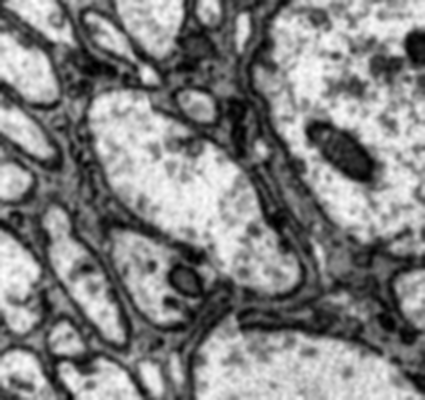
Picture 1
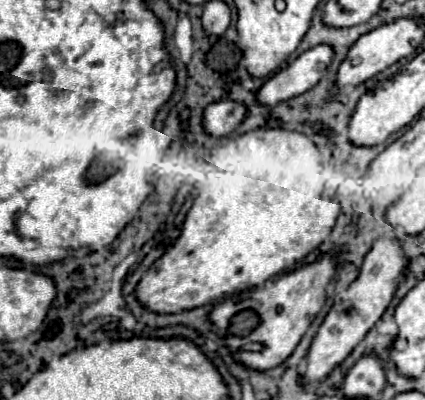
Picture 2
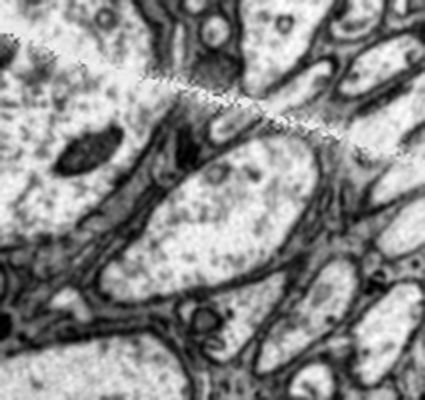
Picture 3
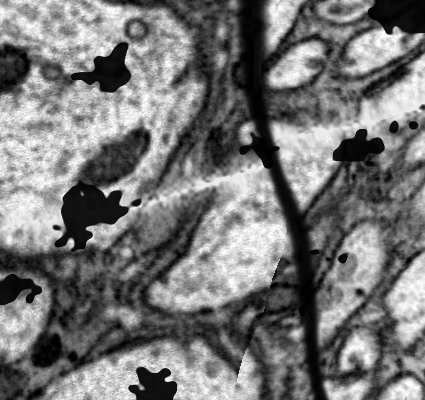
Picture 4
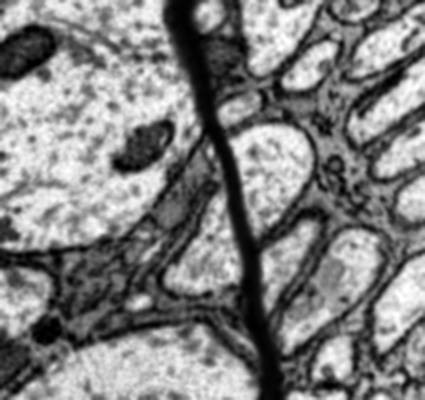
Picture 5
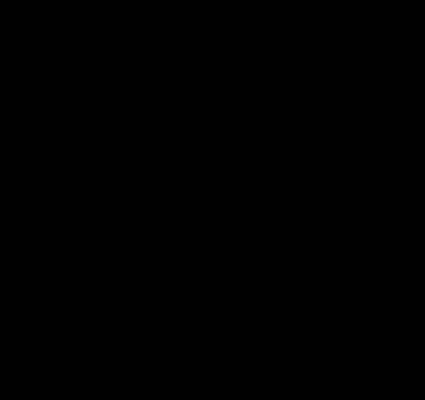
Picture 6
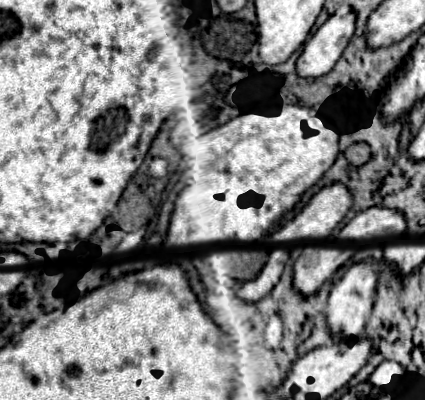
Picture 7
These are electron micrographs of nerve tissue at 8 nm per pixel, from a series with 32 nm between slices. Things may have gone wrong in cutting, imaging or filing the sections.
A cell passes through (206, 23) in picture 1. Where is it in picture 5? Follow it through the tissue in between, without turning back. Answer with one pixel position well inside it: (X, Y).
(209, 15)

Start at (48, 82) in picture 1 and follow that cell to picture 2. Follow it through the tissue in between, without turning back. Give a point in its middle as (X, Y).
(386, 109)

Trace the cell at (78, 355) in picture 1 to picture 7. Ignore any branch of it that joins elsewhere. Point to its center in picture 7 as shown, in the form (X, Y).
(348, 308)

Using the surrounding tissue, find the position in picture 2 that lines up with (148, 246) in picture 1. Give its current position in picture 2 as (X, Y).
(286, 288)

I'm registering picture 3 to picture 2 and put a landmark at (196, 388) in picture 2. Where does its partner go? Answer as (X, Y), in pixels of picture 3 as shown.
(160, 386)

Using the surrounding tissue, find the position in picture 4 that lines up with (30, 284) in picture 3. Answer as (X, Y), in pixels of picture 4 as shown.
(77, 299)

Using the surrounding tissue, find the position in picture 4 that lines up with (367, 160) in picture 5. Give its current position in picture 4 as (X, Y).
(405, 141)

